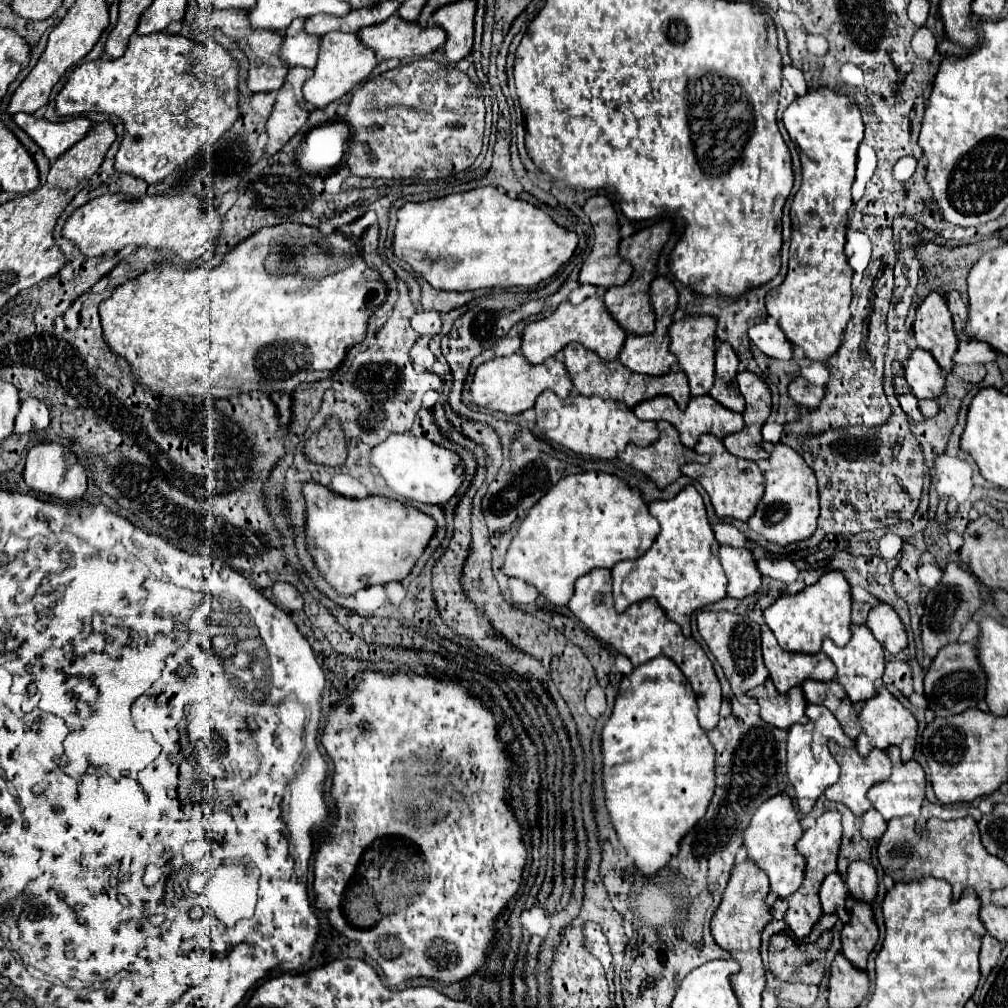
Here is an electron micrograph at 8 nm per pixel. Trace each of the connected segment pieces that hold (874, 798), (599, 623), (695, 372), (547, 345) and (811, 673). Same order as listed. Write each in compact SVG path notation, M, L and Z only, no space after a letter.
M895 745L887 749L887 755L893 761L893 775L889 781L871 787L867 793L869 801L885 817L885 821L905 815L919 817L927 785L923 767L915 759L905 763L899 747Z
M595 569L575 583L575 595L569 601L569 609L575 613L575 617L603 643L613 645L619 653L627 655L633 665L641 665L653 657L665 655L673 659L683 675L689 679L697 701L699 701L699 723L705 731L711 731L719 721L719 707L721 707L721 685L715 675L713 663L701 649L701 645L693 637L683 637L681 627L671 621L657 599L645 599L639 601L627 611L617 613L613 605L613 587L611 587L611 571L609 569Z
M693 315L681 321L675 321L669 329L671 333L671 353L679 359L681 371L689 377L691 397L707 395L713 387L713 365L715 365L715 329L717 321L713 315Z
M593 295L587 297L583 303L579 305L571 305L569 301L561 303L557 307L557 311L541 321L531 321L525 331L523 331L523 345L521 345L521 353L531 361L531 363L543 363L545 359L557 355L559 351L563 351L563 347L571 341L583 343L585 347L597 351L603 359L617 359L623 343L625 343L627 333L623 331L623 327L619 327L619 323L611 317L611 313L607 311L605 303L601 297Z
M769 629L763 631L763 659L779 693L787 693L791 687L799 687L807 679L833 681L837 673L831 659L821 651L815 655L783 651Z

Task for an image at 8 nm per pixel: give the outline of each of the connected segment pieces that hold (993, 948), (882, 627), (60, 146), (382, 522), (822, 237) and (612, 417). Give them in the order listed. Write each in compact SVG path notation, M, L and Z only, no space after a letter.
M989 933L983 937L983 945L981 945L981 955L979 955L979 961L981 961L981 975L987 977L993 967L997 965L999 961L999 955L1001 955L1001 945L997 939L991 939Z
M881 603L873 607L867 619L867 627L875 635L875 639L883 645L883 649L887 649L889 653L897 655L901 649L907 647L905 625L901 625L901 619L891 605Z
M17 113L15 121L45 151L49 161L55 161L59 155L63 155L91 129L91 121L87 117L73 117L53 123L47 119L39 119L31 113Z
M305 483L307 501L307 545L309 551L331 583L343 595L353 595L371 585L403 581L423 555L437 523L431 515L389 497L349 499L319 483Z
M825 87L811 89L797 101L793 101L783 113L785 129L791 141L807 155L809 161L803 163L803 183L793 199L793 247L789 257L789 273L785 281L767 295L767 311L779 321L787 339L793 345L803 347L805 357L811 361L827 363L829 357L839 349L841 335L847 321L851 319L851 277L853 269L845 257L845 231L847 231L847 211L853 205L851 187L855 181L857 147L863 141L863 119L859 107L847 95L839 95Z
M543 391L535 403L535 411L537 411L537 427L553 445L567 447L575 453L597 459L613 459L615 455L619 455L621 451L615 449L625 449L625 445L631 443L635 429L641 425L641 421L635 417L631 409L621 407L615 400L601 399L597 395L593 397L569 395L567 399L559 399L553 391Z

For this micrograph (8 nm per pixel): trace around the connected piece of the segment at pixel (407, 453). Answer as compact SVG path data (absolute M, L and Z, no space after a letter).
M411 433L389 435L383 443L379 443L371 451L371 463L377 467L381 477L387 481L387 487L397 497L417 501L417 503L443 505L457 493L463 481L457 475L461 457L455 451L435 445L427 437L415 437Z

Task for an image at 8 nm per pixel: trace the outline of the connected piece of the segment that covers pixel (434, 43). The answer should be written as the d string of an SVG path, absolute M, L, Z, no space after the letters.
M391 15L391 19L377 23L375 27L363 27L363 31L359 31L359 39L365 47L375 51L379 61L385 61L393 57L411 59L429 55L445 43L447 35L441 27L423 29L399 15Z

